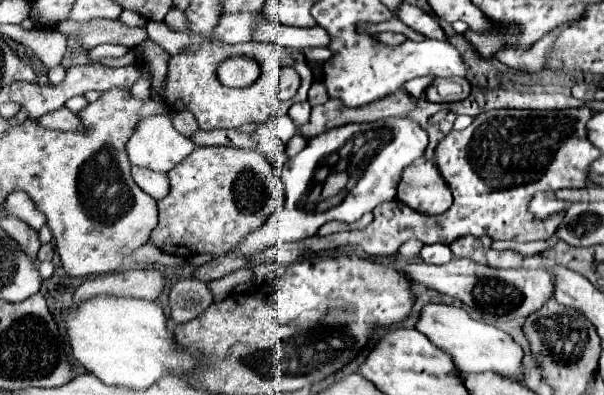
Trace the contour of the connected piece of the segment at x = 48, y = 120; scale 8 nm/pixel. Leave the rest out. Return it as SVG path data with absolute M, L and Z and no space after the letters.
M60 108L60 110L48 112L38 122L44 128L54 128L54 130L80 130L82 128L80 116L74 114L74 112L68 112L68 108Z

